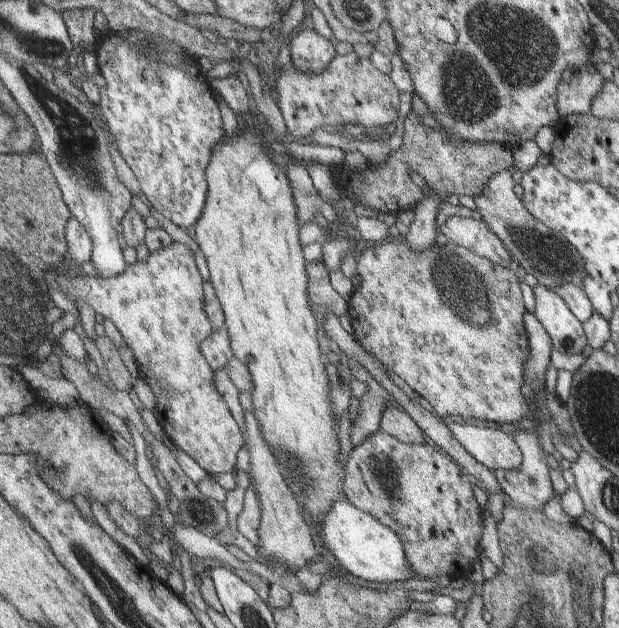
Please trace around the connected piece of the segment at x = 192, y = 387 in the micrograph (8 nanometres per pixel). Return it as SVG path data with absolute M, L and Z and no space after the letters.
M171 242L155 252L148 252L145 262L138 260L124 264L124 270L108 279L83 274L74 278L62 278L58 284L71 300L80 299L91 306L95 313L110 320L120 332L126 347L132 351L137 372L150 389L154 399L153 412L163 429L163 434L185 452L207 474L232 473L240 462L240 450L244 450L244 430L240 430L240 418L232 414L232 406L224 402L224 394L216 390L216 370L208 366L200 355L200 342L216 330L203 311L202 278L198 274L192 252L182 242Z

